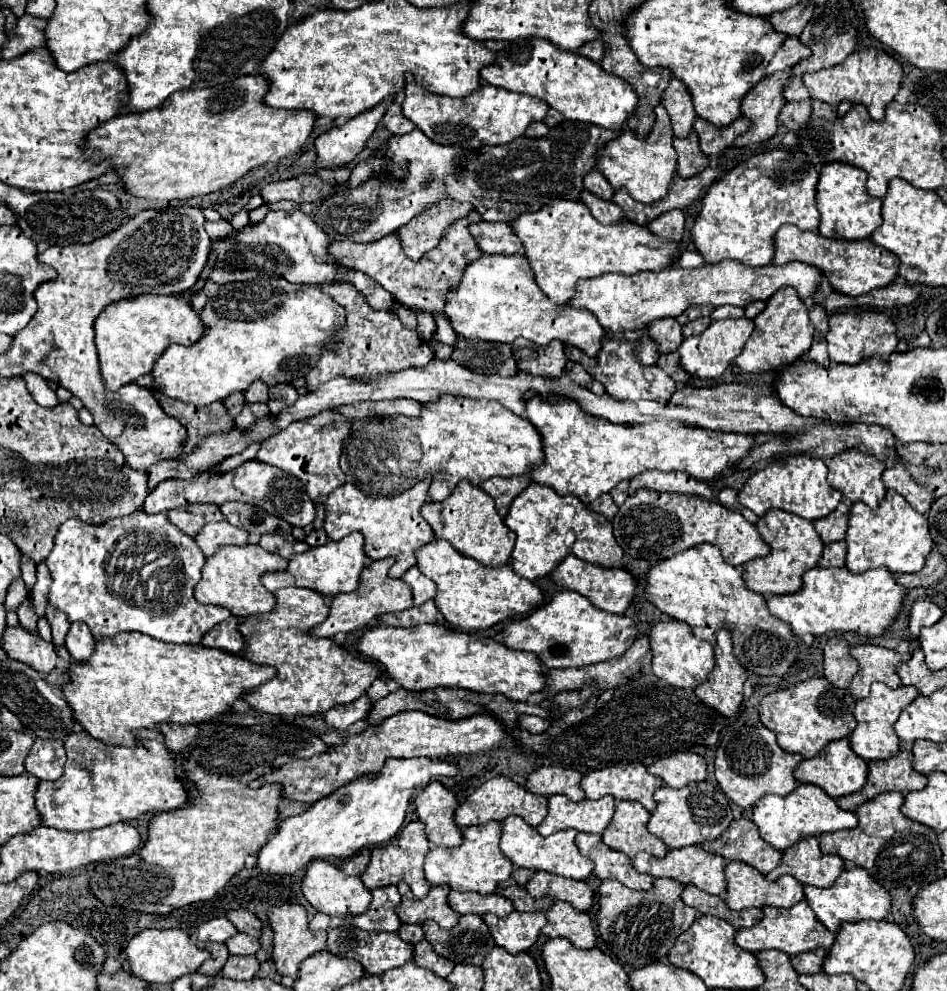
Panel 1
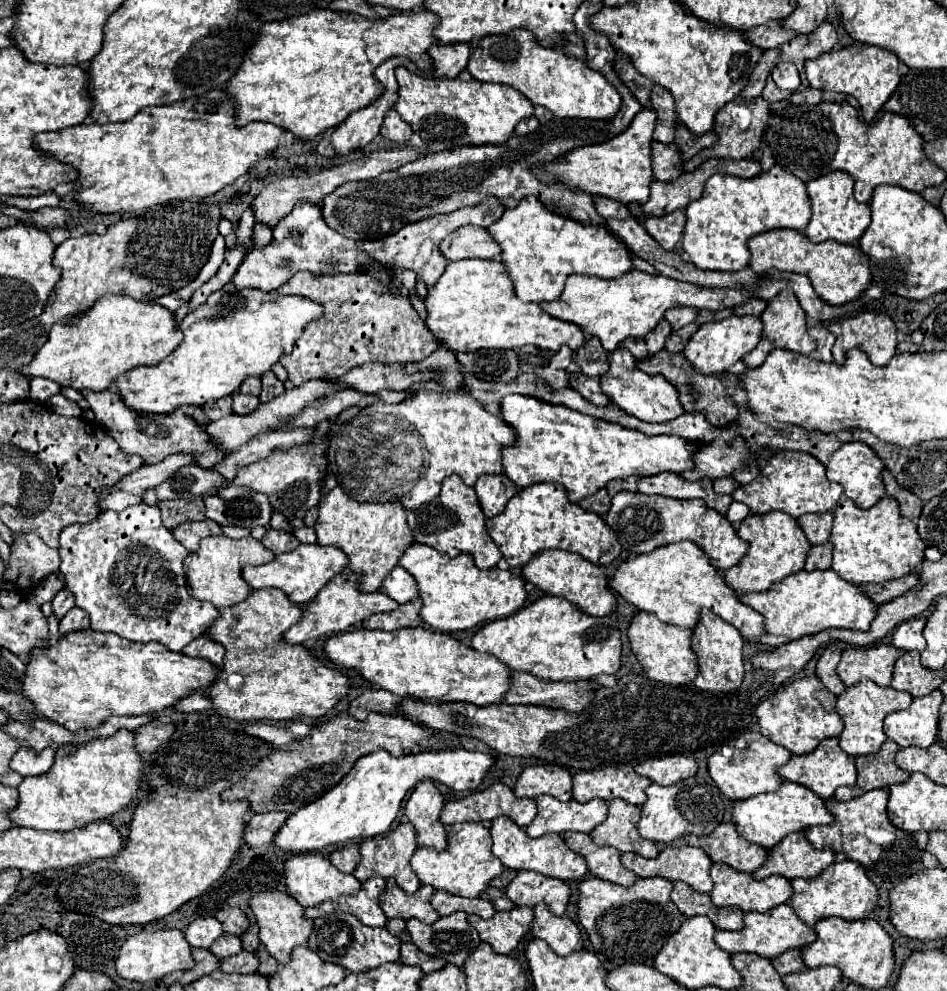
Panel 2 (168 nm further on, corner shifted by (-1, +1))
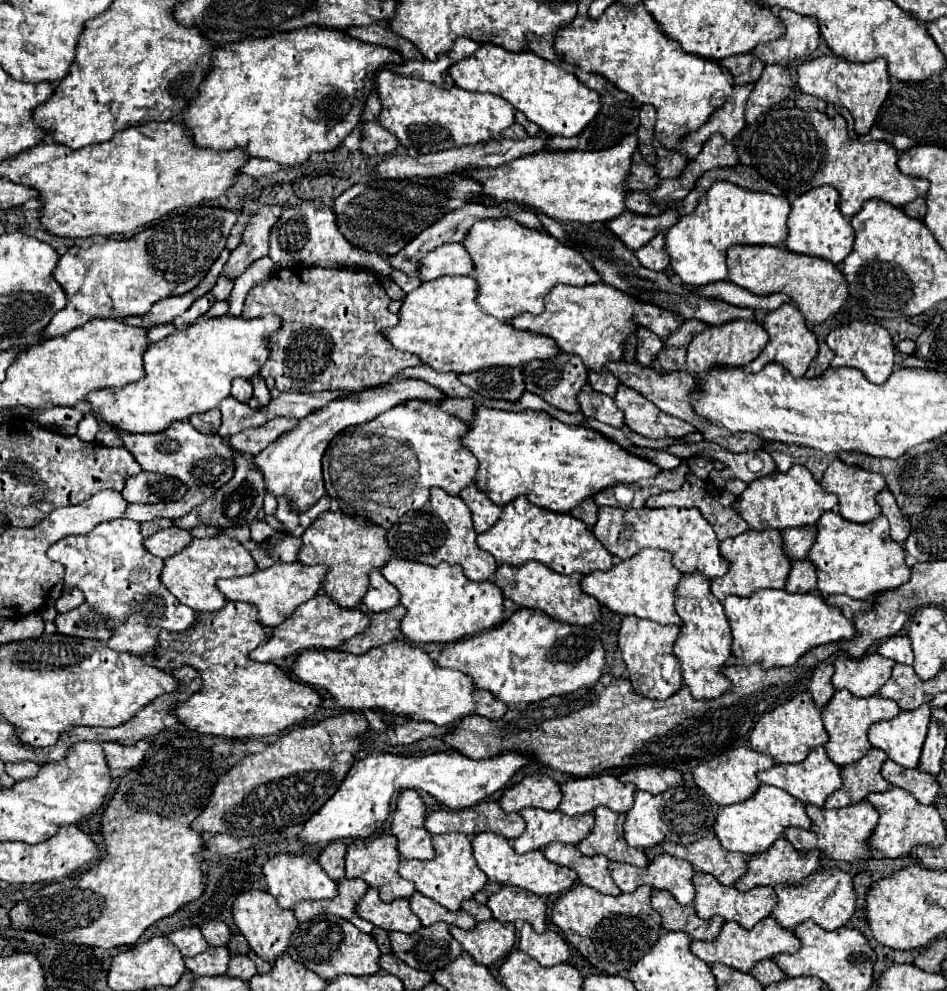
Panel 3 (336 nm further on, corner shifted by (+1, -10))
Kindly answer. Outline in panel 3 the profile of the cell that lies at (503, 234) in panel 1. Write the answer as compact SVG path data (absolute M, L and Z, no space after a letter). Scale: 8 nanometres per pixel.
M447 243L419 259L421 281L431 281L443 275L473 275L471 259L461 243Z

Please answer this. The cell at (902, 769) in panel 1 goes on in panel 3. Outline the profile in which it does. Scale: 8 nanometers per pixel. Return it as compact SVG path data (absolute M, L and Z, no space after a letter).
M873 747L859 761L843 765L841 767L843 785L837 793L827 797L825 807L827 809L849 807L853 803L863 801L869 793L887 791L891 785L887 785L887 781L883 781L881 777L881 765L885 759L887 755Z

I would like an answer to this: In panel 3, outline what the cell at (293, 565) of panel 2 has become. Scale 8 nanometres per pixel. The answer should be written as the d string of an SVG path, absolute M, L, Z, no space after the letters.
M295 561L291 565L271 565L269 569L263 569L263 571L257 569L255 573L243 575L243 577L219 579L217 589L225 595L227 601L245 601L245 603L257 607L259 625L275 627L275 625L279 625L279 621L285 621L291 615L291 609L295 609L295 605L301 605L303 601L317 595L325 573L327 571L323 569L323 565L307 567L307 565L299 565Z

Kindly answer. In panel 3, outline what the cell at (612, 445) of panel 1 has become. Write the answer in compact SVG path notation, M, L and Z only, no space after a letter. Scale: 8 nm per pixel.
M479 407L475 419L467 433L463 435L463 445L477 457L479 467L475 475L475 485L481 489L495 505L507 505L519 495L525 495L533 505L555 511L555 513L569 513L575 505L583 499L593 497L601 489L613 487L617 483L631 485L639 479L657 477L659 467L627 453L621 445L611 443L599 431L581 425L565 425L553 419L549 413L543 411L499 411L499 409L485 409Z

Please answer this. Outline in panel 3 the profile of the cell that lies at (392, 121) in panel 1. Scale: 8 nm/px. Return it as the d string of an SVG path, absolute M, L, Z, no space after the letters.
M369 119L363 123L363 135L361 135L361 151L365 155L389 155L395 151L399 141L391 133L387 133L375 119Z

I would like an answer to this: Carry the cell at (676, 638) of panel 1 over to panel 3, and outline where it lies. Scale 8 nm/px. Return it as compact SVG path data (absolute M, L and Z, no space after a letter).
M635 615L623 617L621 629L617 635L619 649L621 649L623 661L627 665L633 689L637 693L643 693L645 697L651 697L651 699L667 699L683 687L679 659L671 653L675 635L679 635L679 627L675 627L675 625L659 625L655 621L641 619Z

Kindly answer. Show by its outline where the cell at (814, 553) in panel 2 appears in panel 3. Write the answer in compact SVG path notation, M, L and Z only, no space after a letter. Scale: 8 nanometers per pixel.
M791 561L791 571L785 583L787 593L809 593L815 589L815 567L809 561Z

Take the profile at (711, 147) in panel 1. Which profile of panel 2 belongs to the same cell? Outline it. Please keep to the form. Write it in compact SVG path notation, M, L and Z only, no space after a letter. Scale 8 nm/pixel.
M683 122L677 124L677 146L681 148L681 154L683 154L683 160L691 160L697 152L701 152L703 148L709 148L717 142L717 134L715 132L709 132L709 134L693 134L691 130L687 130L687 126Z

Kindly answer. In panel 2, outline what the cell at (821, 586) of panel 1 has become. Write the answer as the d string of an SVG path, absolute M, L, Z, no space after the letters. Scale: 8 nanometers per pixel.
M801 570L765 592L753 592L739 596L741 602L757 610L765 618L765 630L769 634L787 636L791 640L807 634L817 634L827 628L849 628L867 632L879 606L857 584L845 582L835 570Z

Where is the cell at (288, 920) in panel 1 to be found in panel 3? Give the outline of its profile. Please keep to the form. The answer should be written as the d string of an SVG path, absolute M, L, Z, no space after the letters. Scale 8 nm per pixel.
M247 891L241 893L233 903L233 921L241 935L247 939L251 951L255 951L261 959L273 963L289 945L291 933L297 929L297 919L291 909L279 909L275 899L267 891Z

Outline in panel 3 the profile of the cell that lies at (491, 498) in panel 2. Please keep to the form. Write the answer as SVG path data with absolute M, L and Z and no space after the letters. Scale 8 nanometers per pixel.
M475 485L465 487L459 497L467 503L467 507L471 509L473 515L473 527L477 533L487 531L489 527L493 527L493 523L501 517L501 507L495 505L493 501L489 501L489 497L479 491Z

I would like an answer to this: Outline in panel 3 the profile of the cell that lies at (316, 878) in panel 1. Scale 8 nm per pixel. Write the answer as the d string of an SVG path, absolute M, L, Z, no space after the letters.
M277 853L263 863L263 875L267 881L267 891L277 899L281 909L293 909L295 903L305 899L331 899L335 897L337 883L327 877L321 865L309 855L291 855L291 853Z

